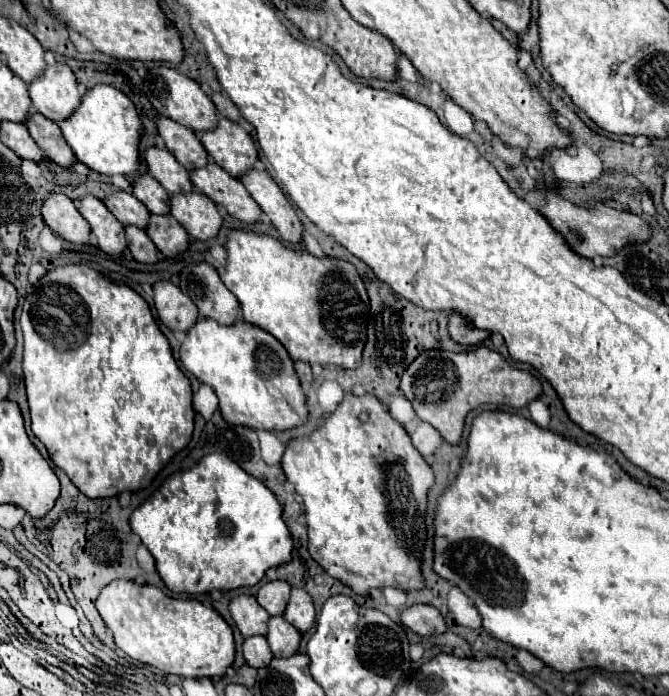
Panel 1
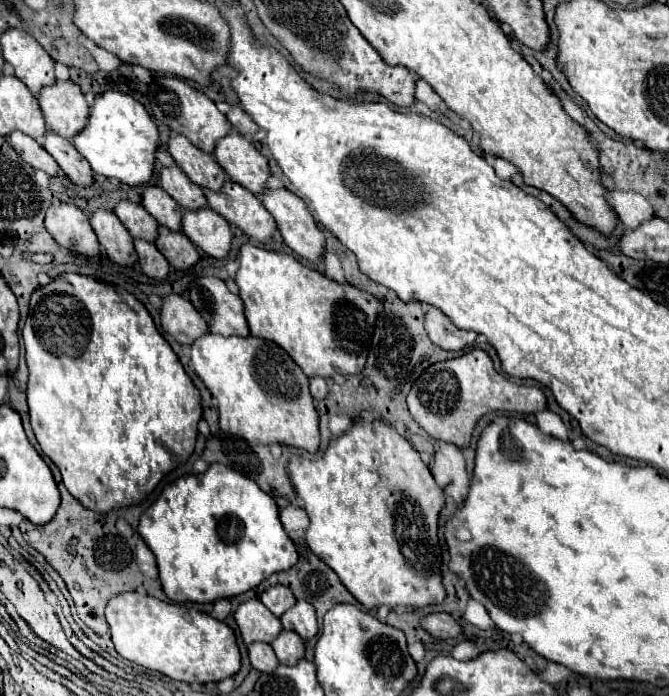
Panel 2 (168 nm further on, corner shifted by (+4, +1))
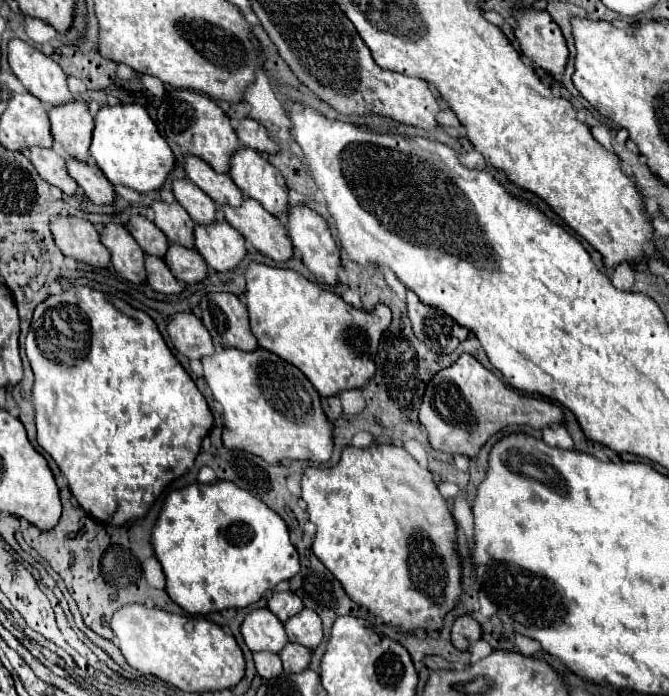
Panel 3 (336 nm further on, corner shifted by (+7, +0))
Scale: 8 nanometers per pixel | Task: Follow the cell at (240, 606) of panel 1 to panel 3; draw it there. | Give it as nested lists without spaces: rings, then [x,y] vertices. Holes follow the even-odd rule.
[[[256,608],[250,614],[246,614],[240,632],[244,636],[246,646],[252,652],[260,652],[260,650],[280,652],[282,646],[288,642],[282,622],[268,608]]]

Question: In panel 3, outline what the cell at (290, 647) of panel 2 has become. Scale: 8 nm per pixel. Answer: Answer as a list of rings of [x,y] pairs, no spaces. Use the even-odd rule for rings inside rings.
[[[288,642],[282,650],[280,650],[280,660],[284,664],[284,672],[298,672],[308,668],[310,664],[310,650],[300,646],[300,644],[292,644]]]

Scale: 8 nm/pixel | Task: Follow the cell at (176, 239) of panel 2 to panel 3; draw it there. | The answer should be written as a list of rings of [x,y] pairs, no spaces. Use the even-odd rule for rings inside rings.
[[[170,244],[164,262],[172,270],[172,274],[184,284],[196,284],[206,276],[206,262],[194,248]]]

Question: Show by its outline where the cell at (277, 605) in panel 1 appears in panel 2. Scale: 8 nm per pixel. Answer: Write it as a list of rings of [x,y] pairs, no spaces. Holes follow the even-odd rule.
[[[275,585],[269,587],[263,595],[261,595],[261,603],[277,617],[281,617],[287,609],[291,609],[295,605],[295,595],[291,593],[291,589],[287,589],[285,585]]]

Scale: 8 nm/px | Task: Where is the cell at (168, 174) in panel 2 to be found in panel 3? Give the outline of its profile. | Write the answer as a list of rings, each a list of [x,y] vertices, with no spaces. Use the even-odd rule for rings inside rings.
[[[186,178],[172,180],[174,198],[182,204],[182,208],[190,214],[196,224],[210,224],[216,220],[216,204],[210,196],[206,196],[198,186],[194,186]]]

